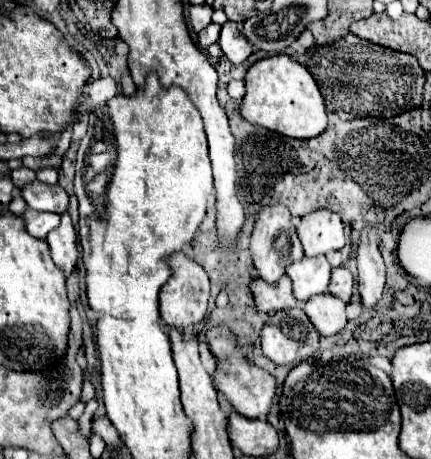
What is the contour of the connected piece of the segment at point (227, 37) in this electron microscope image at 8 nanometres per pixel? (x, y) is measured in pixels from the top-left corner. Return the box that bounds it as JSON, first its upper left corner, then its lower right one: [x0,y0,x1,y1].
[218,22,252,66]

